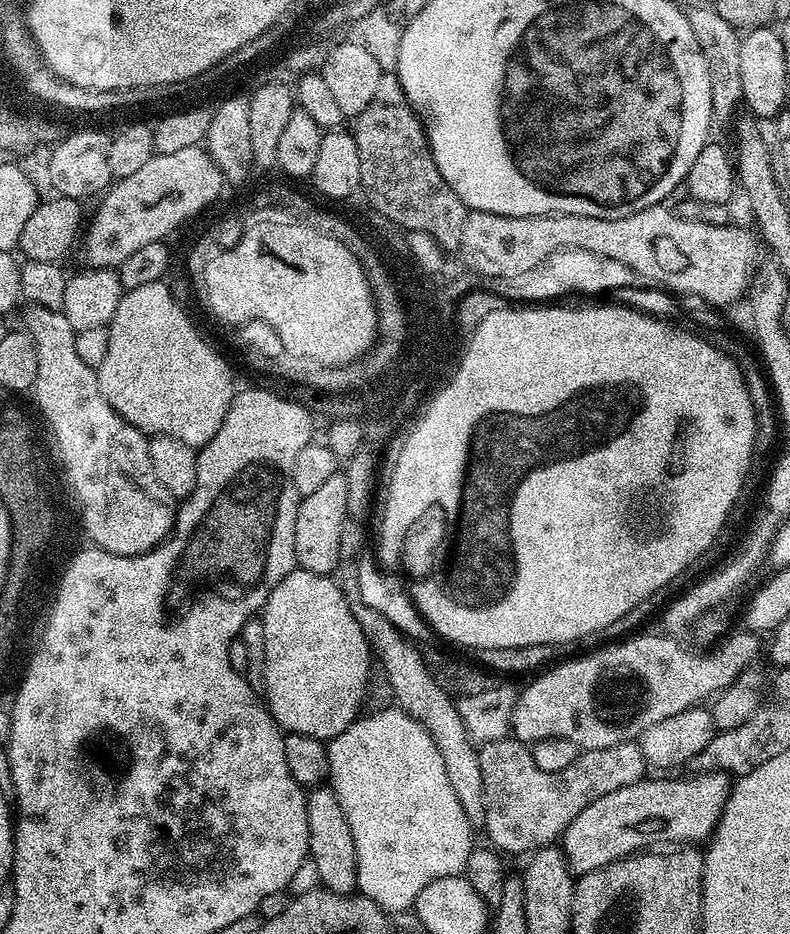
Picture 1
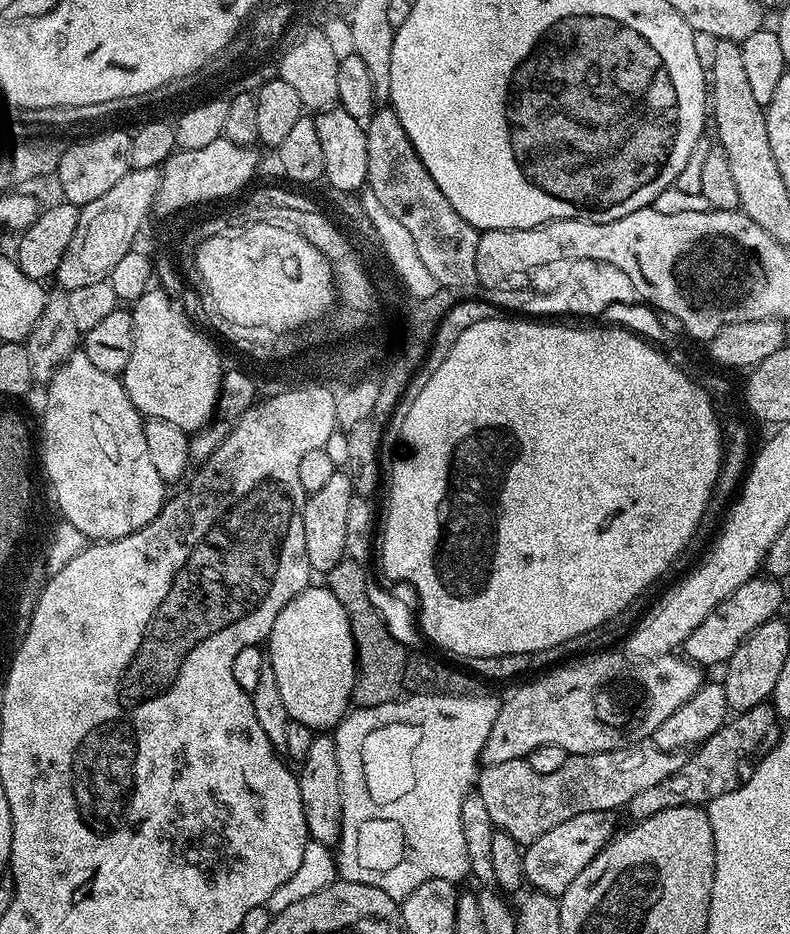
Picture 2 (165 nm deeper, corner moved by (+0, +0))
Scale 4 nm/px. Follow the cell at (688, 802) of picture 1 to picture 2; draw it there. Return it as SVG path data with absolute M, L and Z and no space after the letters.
M591 812L590 814L577 814L574 818L554 826L554 830L546 830L542 838L523 849L524 872L523 879L535 891L547 893L557 898L564 895L564 891L582 874L586 866L590 866L593 858L603 850L610 839L608 833L609 813Z

